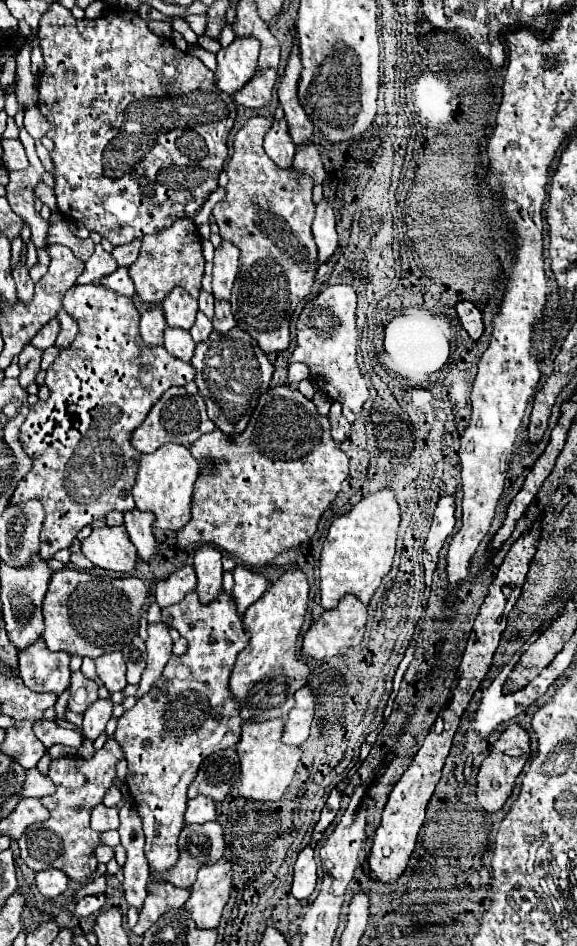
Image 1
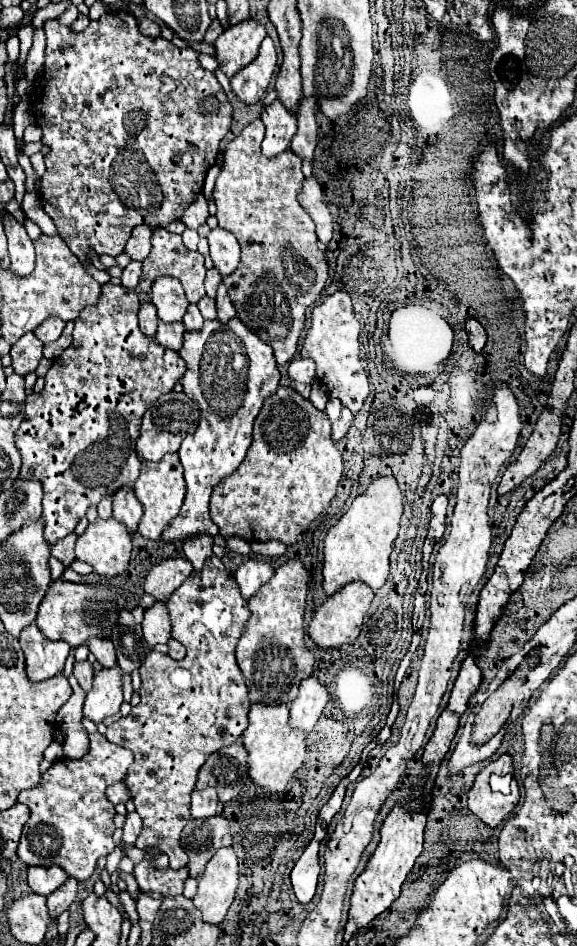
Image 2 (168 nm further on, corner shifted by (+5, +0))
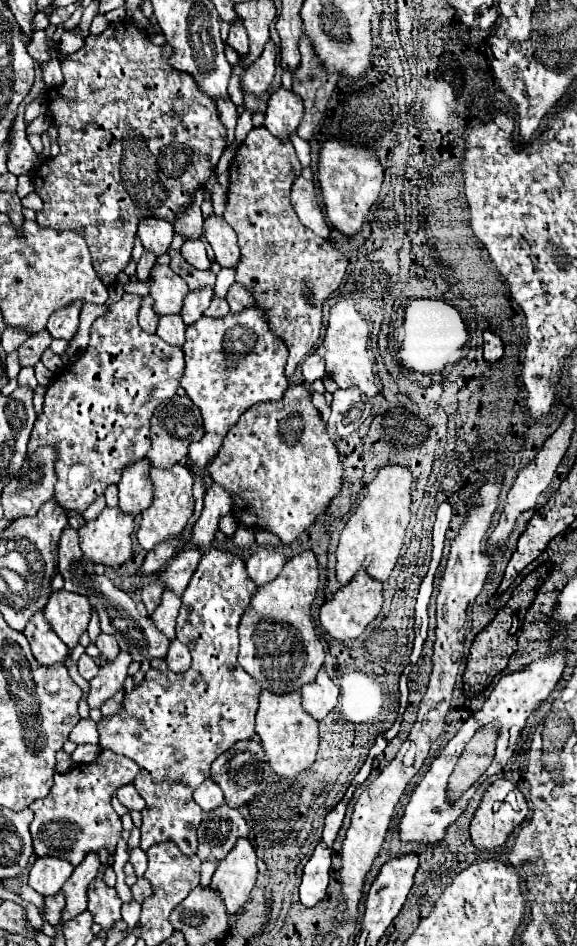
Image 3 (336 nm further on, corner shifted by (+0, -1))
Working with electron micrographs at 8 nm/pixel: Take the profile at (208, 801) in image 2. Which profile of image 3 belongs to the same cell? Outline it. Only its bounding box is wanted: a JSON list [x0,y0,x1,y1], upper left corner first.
[193,778,225,812]

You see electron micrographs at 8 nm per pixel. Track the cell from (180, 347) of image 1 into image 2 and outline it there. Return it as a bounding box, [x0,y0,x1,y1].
[156,323,184,351]

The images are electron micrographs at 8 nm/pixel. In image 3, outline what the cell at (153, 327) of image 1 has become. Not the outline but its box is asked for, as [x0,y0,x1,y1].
[139,296,159,334]

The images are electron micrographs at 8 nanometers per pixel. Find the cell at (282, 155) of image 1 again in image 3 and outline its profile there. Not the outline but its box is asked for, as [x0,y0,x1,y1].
[265,86,303,140]

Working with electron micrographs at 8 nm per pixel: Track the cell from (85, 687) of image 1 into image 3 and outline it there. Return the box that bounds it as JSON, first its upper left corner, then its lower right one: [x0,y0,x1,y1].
[77,654,99,680]

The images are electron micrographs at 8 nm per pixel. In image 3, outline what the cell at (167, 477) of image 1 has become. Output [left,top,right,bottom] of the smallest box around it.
[137,464,195,552]

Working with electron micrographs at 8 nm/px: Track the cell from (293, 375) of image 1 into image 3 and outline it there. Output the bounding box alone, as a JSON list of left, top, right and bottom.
[301,354,327,384]

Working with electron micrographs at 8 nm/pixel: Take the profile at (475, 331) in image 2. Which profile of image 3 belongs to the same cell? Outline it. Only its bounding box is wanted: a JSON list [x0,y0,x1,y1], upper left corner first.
[483,332,503,362]

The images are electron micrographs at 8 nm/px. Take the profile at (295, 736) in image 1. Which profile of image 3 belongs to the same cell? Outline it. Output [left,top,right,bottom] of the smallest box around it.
[301,668,337,720]

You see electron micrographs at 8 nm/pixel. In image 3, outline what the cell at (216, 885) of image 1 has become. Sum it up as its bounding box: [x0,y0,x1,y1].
[211,838,257,914]

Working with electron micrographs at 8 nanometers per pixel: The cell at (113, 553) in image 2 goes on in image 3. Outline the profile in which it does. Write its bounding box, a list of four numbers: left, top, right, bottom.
[77,506,135,566]

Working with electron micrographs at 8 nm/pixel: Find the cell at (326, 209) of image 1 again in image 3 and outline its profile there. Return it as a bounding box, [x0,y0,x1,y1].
[291,168,329,238]

